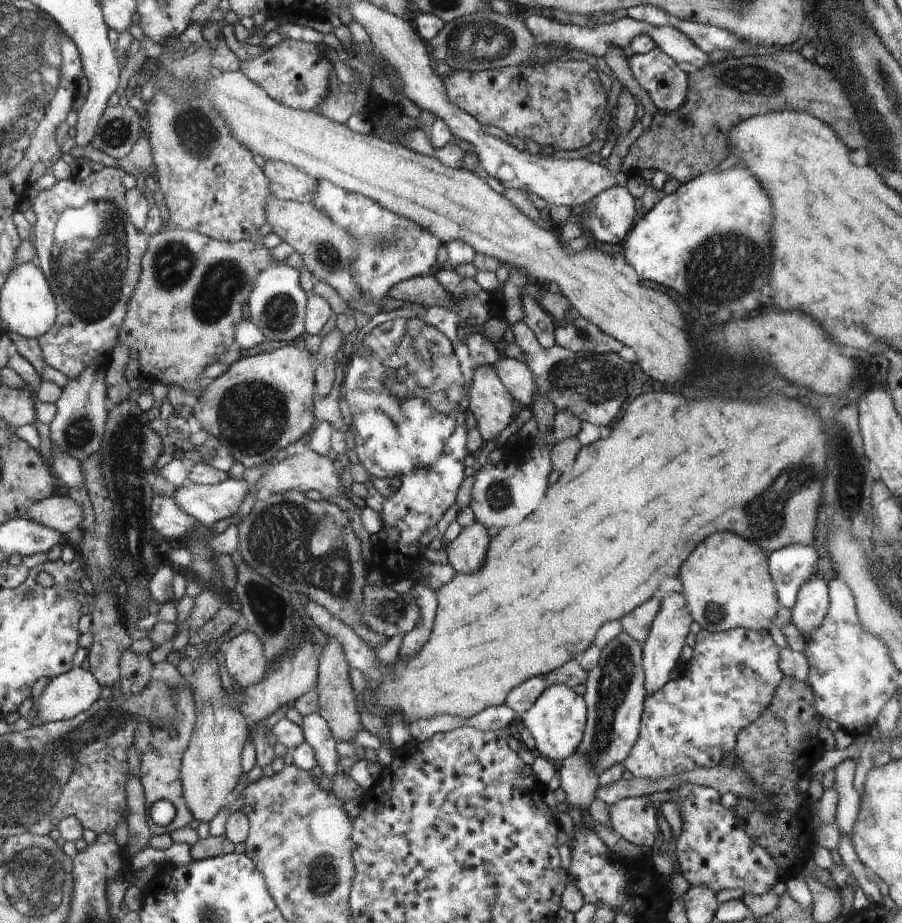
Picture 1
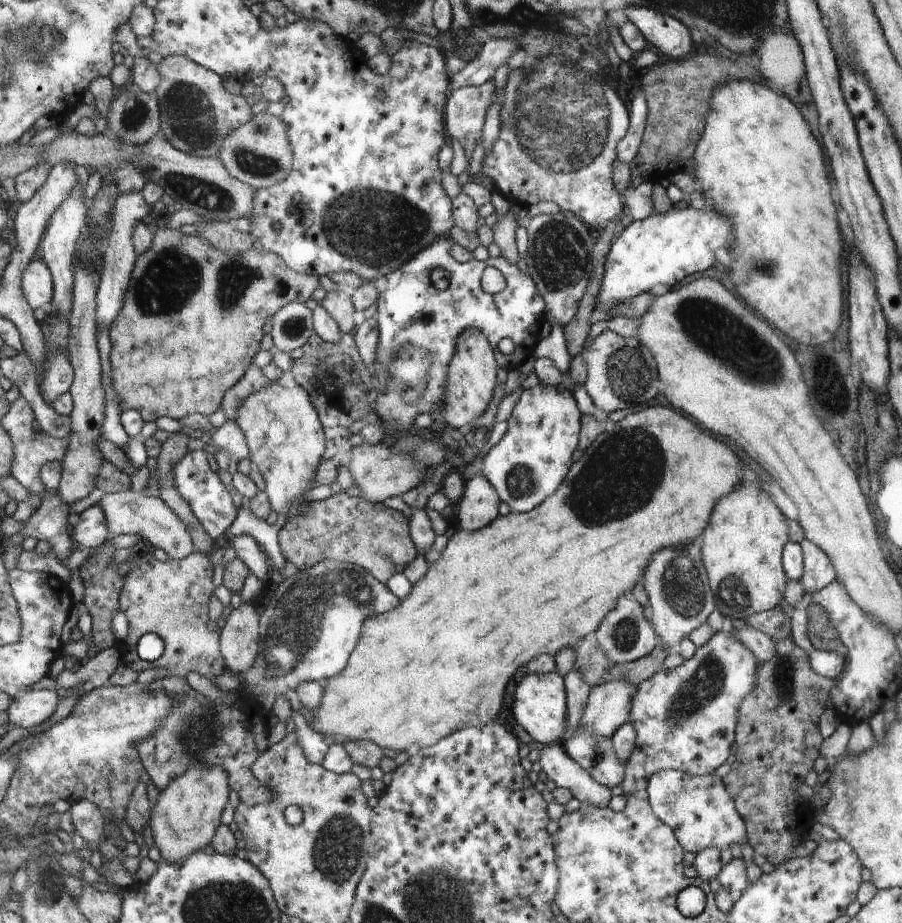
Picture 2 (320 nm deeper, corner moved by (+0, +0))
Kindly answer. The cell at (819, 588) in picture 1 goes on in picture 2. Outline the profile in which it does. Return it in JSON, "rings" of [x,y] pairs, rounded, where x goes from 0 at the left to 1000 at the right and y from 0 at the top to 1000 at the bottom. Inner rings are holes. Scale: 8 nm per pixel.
{"rings":[[[894,583],[886,589],[890,592],[891,622],[888,628],[894,642],[905,641],[928,628],[926,613],[915,596]]]}

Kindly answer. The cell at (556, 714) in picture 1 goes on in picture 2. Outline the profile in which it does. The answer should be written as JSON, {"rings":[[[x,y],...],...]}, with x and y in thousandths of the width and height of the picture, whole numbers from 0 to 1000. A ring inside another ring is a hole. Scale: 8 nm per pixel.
{"rings":[[[618,726],[608,730],[583,730],[574,740],[568,764],[572,782],[599,806],[623,806],[630,797],[627,735]]]}

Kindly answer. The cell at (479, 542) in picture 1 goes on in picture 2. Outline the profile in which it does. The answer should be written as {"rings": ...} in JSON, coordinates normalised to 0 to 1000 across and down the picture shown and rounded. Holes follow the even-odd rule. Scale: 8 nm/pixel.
{"rings":[[[533,510],[520,517],[506,548],[503,568],[520,575],[541,570],[553,559],[554,540],[545,522]]]}

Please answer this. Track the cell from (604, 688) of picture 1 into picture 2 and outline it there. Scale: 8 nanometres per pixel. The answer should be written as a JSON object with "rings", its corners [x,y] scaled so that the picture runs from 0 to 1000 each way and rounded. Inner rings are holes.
{"rings":[[[701,641],[690,644],[687,652],[683,652],[683,661],[674,665],[670,678],[661,683],[661,691],[675,714],[678,714],[680,719],[683,720],[707,716],[721,709],[728,699],[726,678],[714,668],[712,653]]]}

